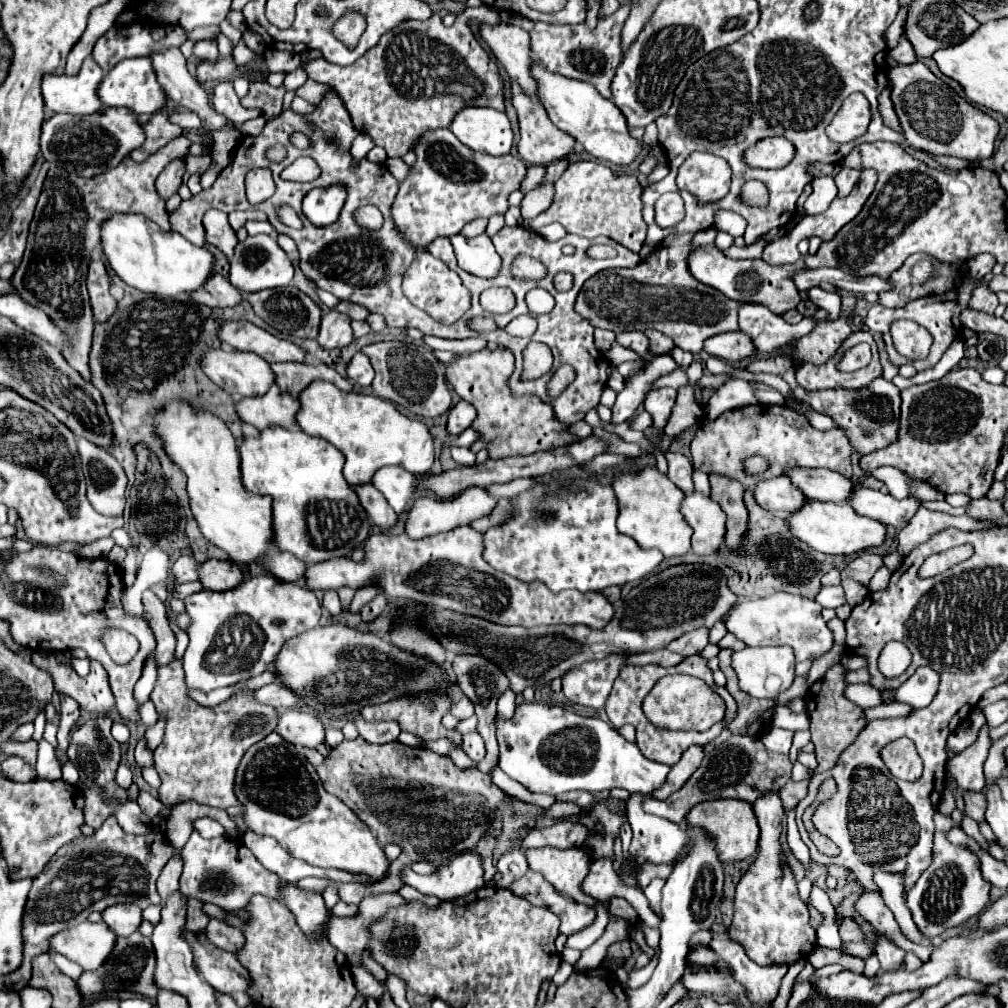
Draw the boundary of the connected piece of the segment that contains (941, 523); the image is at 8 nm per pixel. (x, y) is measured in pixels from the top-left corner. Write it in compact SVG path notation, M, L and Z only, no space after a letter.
M918 510L910 520L909 525L898 533L898 554L908 556L912 548L928 542L934 534L946 530L946 528L958 528L958 530L984 530L992 528L992 522L978 522L964 516L950 516L944 512L932 512L932 510Z

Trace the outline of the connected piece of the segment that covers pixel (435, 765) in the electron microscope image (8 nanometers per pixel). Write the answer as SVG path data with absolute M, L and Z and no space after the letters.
M364 738L344 740L340 746L332 748L322 766L318 766L320 780L324 782L326 792L340 798L350 810L358 814L358 818L370 826L380 844L396 842L402 848L402 866L412 866L414 862L434 862L442 864L456 854L472 850L482 836L486 836L490 828L490 820L504 806L512 806L514 816L540 816L550 820L568 820L572 814L582 814L584 808L574 806L574 802L554 802L550 808L538 808L516 800L502 792L490 778L476 768L460 770L448 756L440 756L428 748L412 748L400 742L386 744L370 744Z

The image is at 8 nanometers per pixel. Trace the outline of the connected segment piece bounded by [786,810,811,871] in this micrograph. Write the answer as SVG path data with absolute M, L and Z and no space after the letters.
M795 810L786 812L787 816L787 843L793 855L810 871L811 858L808 847L801 840L801 836L795 821Z

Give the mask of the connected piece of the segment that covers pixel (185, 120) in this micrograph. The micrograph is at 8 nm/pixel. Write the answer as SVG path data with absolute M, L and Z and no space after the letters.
M180 112L180 114L172 114L170 116L170 122L182 126L184 130L190 130L190 128L196 128L198 126L198 116L194 112Z

